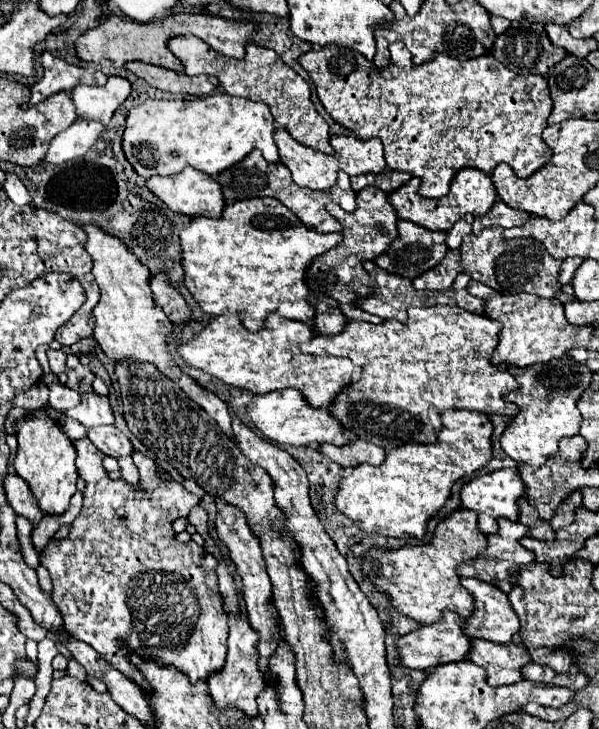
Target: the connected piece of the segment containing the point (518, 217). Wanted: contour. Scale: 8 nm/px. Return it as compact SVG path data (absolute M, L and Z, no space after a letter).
M497 199L497 201L493 203L493 207L487 211L487 215L483 215L483 219L481 219L481 217L475 219L475 227L477 227L477 233L485 227L483 223L499 225L499 227L503 227L503 229L521 227L529 217L531 217L531 215L529 215L527 211L523 211L523 209L513 209L513 207L509 207L507 203L503 203L501 199Z

